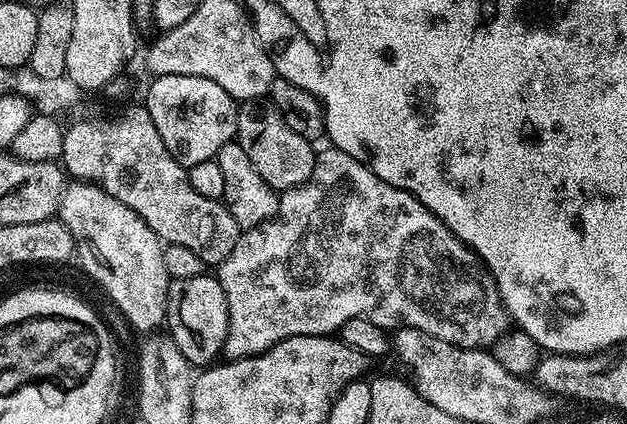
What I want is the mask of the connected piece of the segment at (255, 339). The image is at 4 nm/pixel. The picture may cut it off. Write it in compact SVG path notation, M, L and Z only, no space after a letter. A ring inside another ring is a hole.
M328 146L326 150L320 150L316 154L315 168L306 183L290 187L279 195L278 216L261 224L260 227L242 232L233 253L229 253L224 263L218 264L217 278L225 293L225 301L229 309L226 354L231 359L244 359L247 355L260 355L262 351L268 351L270 347L289 337L331 335L336 329L342 327L345 321L357 316L365 316L367 320L373 321L375 325L386 331L401 326L409 327L429 333L430 336L455 344L459 348L490 348L497 341L499 334L508 330L509 316L503 309L494 279L486 267L479 262L477 254L460 242L432 211L425 209L425 205L421 205L421 201L417 201L407 190L397 189L381 181L381 177L374 175L361 161L349 157L349 153L341 153L332 146Z

